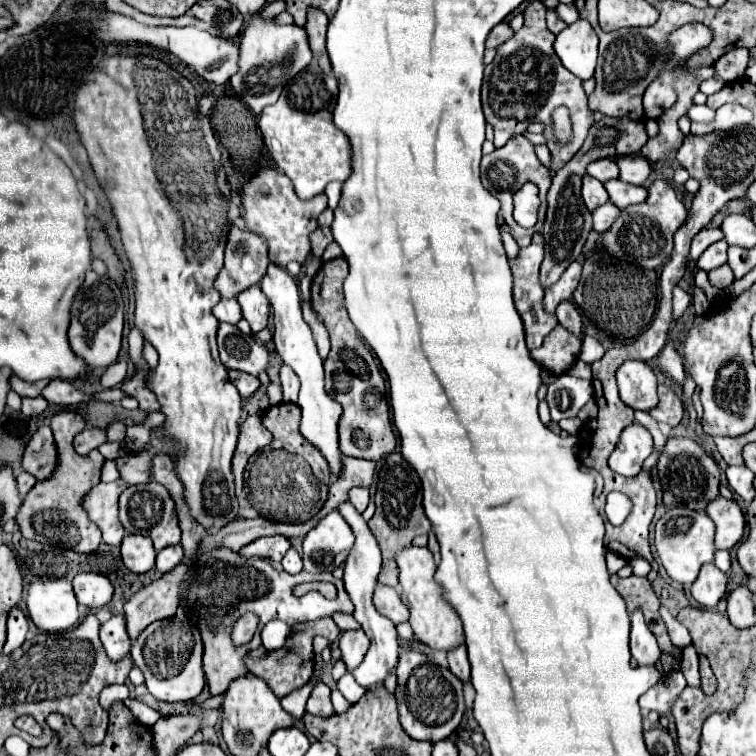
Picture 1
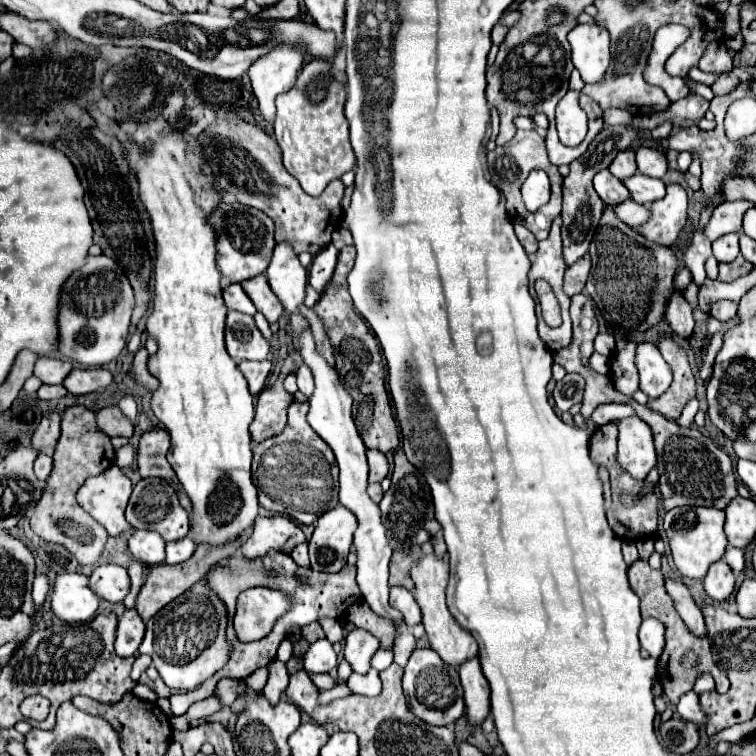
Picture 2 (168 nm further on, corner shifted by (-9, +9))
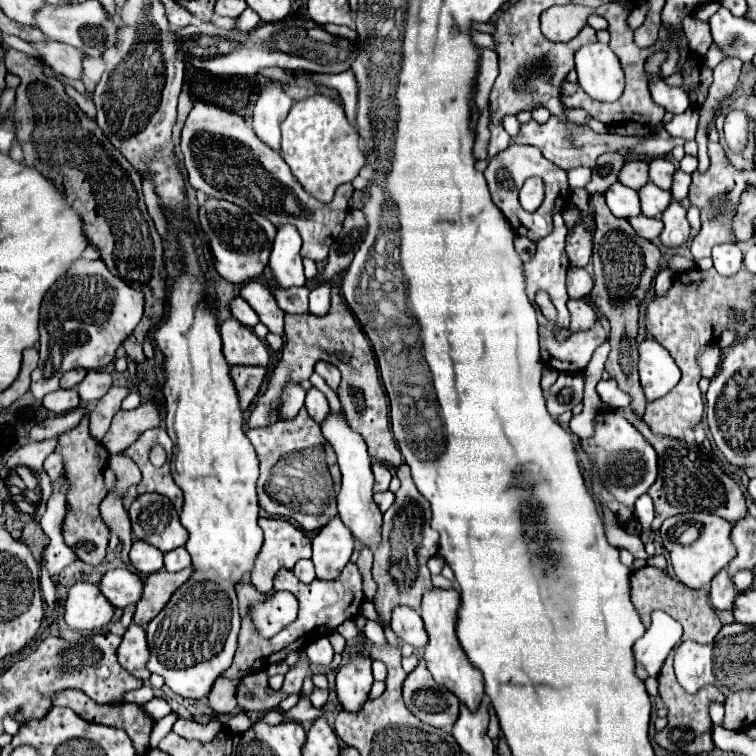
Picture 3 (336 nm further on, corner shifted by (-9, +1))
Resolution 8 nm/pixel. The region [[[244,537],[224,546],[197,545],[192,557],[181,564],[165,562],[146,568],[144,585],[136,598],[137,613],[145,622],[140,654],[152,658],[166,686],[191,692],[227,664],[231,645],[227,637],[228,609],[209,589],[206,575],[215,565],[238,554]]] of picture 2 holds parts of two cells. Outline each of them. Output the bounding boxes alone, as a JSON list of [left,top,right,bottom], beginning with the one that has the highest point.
[[135,537,244,623],[140,577,231,692]]

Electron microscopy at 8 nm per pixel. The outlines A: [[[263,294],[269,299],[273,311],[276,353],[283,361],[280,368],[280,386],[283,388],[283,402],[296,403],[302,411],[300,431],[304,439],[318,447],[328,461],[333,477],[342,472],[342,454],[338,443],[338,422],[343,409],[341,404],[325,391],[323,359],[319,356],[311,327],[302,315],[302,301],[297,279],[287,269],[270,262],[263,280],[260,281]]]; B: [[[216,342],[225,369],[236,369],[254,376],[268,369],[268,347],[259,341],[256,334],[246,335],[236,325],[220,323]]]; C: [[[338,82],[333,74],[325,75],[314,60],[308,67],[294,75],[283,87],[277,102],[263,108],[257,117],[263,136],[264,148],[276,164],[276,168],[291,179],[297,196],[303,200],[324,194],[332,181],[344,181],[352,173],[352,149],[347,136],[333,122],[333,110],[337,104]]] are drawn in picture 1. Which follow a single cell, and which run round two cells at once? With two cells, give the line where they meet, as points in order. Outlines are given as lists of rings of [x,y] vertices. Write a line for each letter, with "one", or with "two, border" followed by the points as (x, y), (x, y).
A: two, border (283, 364), (285, 363), (299, 379), (296, 402)
B: one
C: one

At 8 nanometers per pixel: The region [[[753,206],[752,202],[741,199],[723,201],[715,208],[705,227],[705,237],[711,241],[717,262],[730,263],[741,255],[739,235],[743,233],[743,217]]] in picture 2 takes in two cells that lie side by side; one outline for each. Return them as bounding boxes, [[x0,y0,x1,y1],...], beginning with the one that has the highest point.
[[705,199,753,241],[711,233,741,263]]

